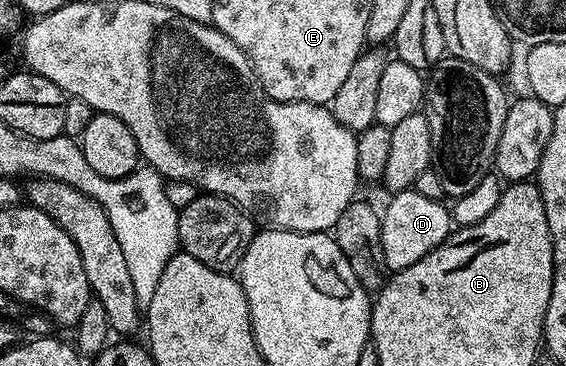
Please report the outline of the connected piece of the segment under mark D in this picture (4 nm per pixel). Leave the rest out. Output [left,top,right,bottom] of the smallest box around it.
[381,190,451,273]

